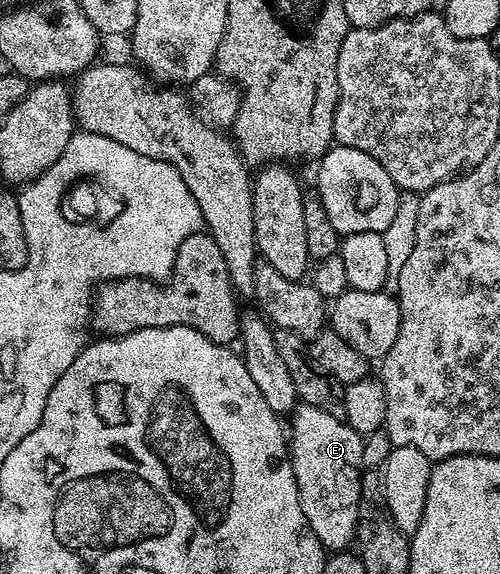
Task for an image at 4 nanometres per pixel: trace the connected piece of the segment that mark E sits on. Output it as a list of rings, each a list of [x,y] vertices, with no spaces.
[[[301,403],[300,405],[293,408],[291,412],[291,420],[293,419],[293,431],[291,427],[291,434],[287,439],[287,446],[289,448],[289,457],[293,461],[293,472],[295,473],[295,481],[297,482],[297,488],[299,489],[299,505],[303,505],[303,517],[307,517],[307,525],[310,529],[315,533],[315,537],[321,542],[322,547],[325,548],[326,552],[329,553],[341,553],[346,550],[345,547],[348,543],[352,544],[355,539],[355,532],[357,530],[357,518],[359,517],[359,501],[361,500],[361,492],[363,490],[363,482],[361,483],[361,470],[363,471],[363,449],[365,448],[365,444],[363,442],[363,437],[358,433],[355,429],[351,429],[351,425],[345,422],[344,419],[336,419],[335,417],[331,417],[331,413],[323,413],[323,409],[315,409],[315,405],[307,405],[306,403]]]

